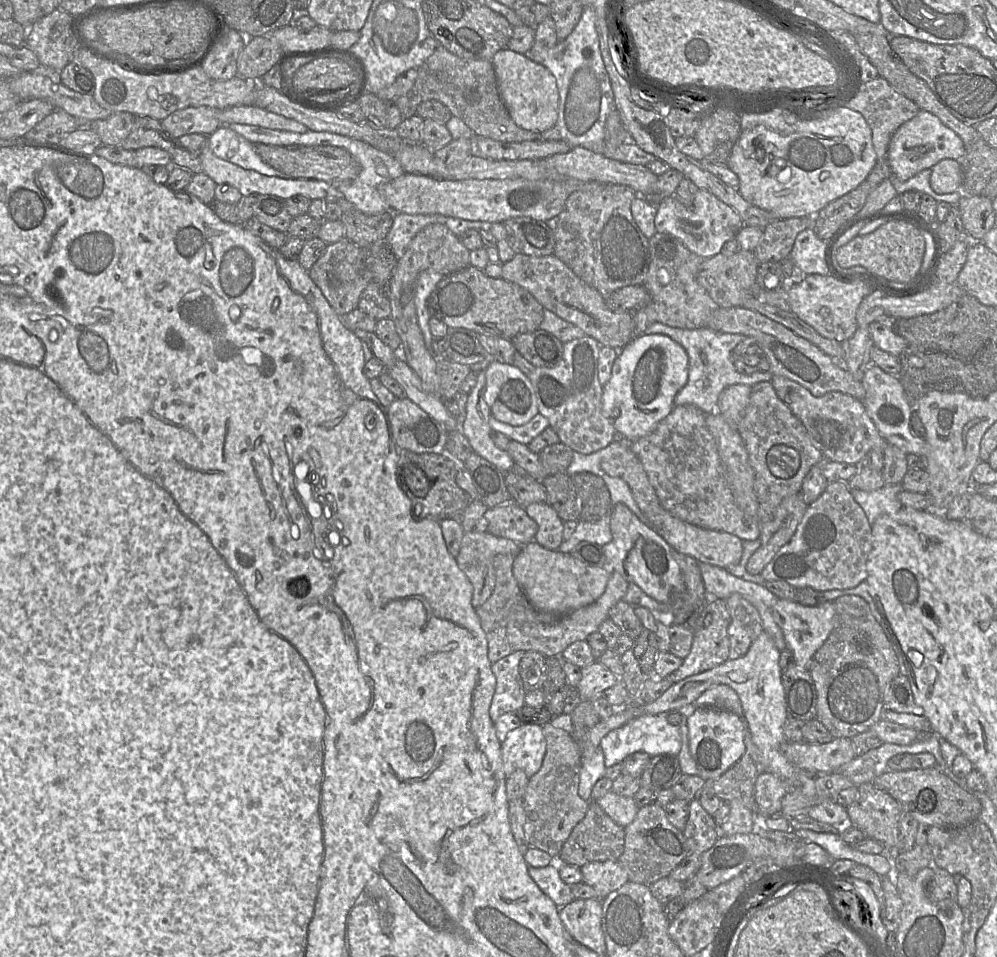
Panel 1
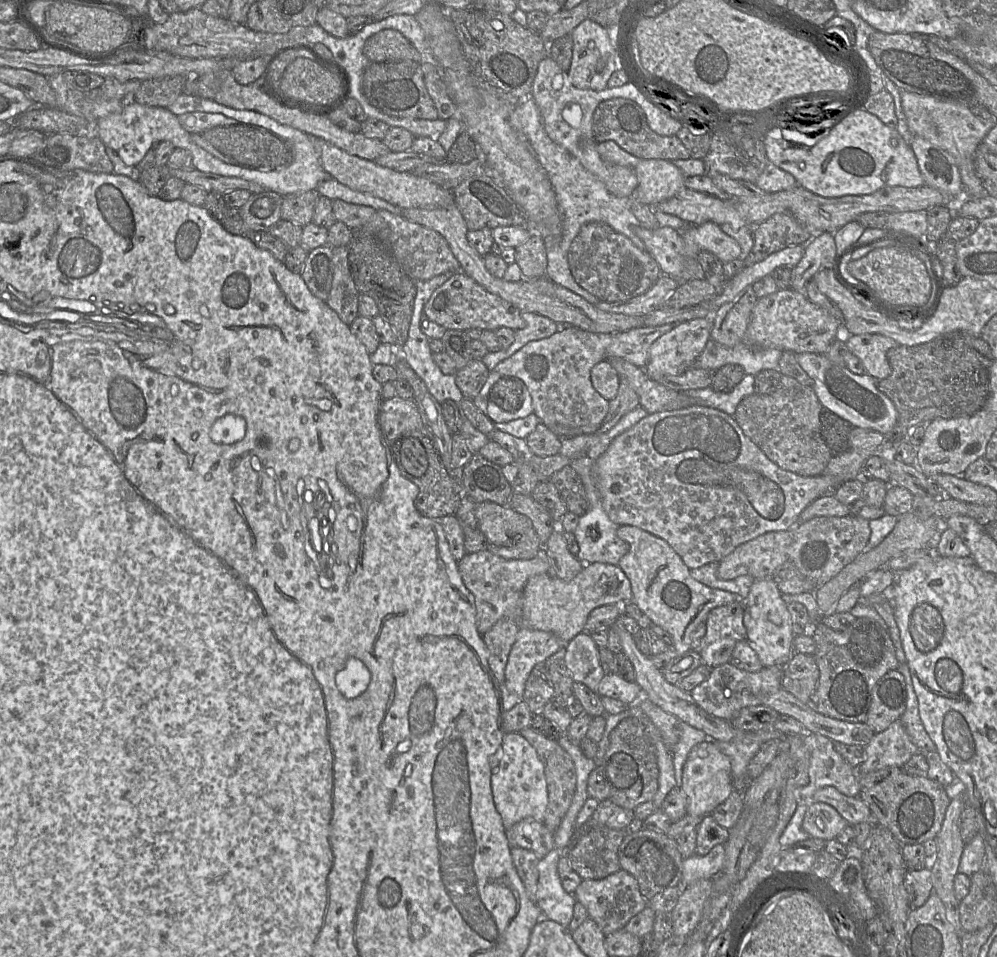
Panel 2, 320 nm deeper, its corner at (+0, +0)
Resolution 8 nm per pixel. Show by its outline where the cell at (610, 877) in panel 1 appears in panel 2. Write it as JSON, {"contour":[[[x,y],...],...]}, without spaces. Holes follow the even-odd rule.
{"contour":[[[622,869],[603,879],[582,880],[573,895],[586,908],[588,917],[596,922],[605,936],[624,928],[631,918],[648,905],[637,880]]]}

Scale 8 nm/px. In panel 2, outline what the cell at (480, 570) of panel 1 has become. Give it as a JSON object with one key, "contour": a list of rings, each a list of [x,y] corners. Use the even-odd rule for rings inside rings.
{"contour":[[[543,545],[537,556],[528,560],[505,559],[485,549],[467,553],[458,561],[458,570],[474,596],[477,630],[484,635],[501,618],[513,619],[519,626],[524,587],[531,577],[550,573],[550,561]]]}

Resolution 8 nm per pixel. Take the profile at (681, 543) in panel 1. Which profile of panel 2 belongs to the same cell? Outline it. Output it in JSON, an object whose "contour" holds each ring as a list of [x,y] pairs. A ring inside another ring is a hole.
{"contour":[[[792,529],[767,532],[736,547],[718,562],[717,576],[733,580],[750,575],[755,580],[770,579],[778,567],[788,561]]]}

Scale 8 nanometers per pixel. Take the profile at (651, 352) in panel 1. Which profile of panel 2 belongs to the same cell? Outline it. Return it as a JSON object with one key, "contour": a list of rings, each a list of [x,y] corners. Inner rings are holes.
{"contour":[[[712,315],[678,323],[671,331],[660,336],[650,347],[649,361],[644,370],[652,380],[658,382],[664,377],[677,376],[690,368],[702,353],[710,339]]]}

